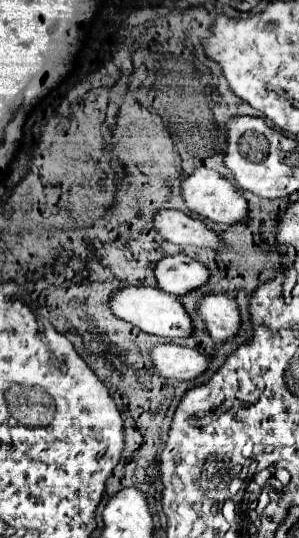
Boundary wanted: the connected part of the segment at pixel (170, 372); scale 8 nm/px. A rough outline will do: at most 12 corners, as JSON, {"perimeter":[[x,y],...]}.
{"perimeter":[[180,344],[150,348],[162,378],[194,380],[204,354]]}

